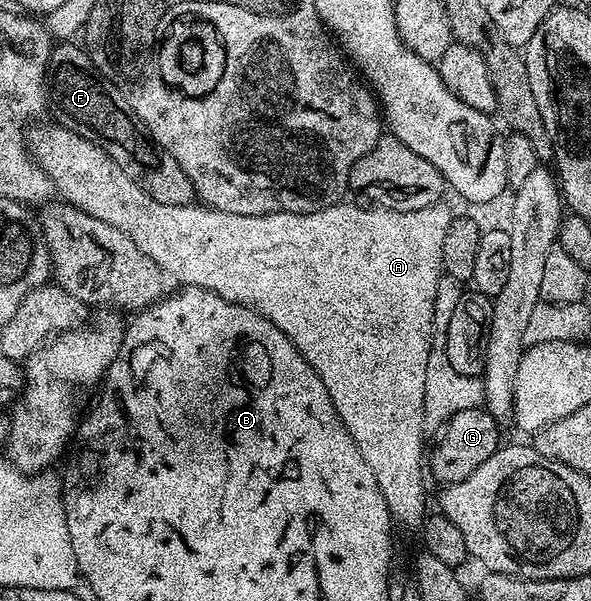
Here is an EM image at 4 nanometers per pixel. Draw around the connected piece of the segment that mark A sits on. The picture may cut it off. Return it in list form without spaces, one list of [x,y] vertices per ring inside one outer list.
[[[53,124],[54,126],[42,126],[39,130],[31,129],[28,134],[28,149],[35,162],[38,163],[38,168],[50,178],[50,185],[56,191],[57,197],[61,201],[75,206],[80,212],[88,212],[88,216],[96,216],[96,220],[104,220],[104,224],[112,224],[112,228],[120,228],[120,232],[124,232],[124,236],[128,236],[132,240],[132,244],[136,244],[136,248],[140,248],[140,252],[144,252],[144,256],[148,256],[152,260],[156,260],[156,264],[166,273],[171,279],[174,278],[178,284],[182,286],[199,286],[205,290],[216,292],[224,300],[229,302],[239,302],[242,306],[249,306],[258,314],[263,314],[265,318],[269,318],[272,324],[276,324],[276,328],[280,328],[284,332],[284,336],[288,336],[288,340],[292,340],[292,344],[304,356],[304,360],[308,360],[308,364],[320,376],[320,380],[324,384],[324,388],[328,388],[328,396],[332,400],[332,404],[336,408],[336,412],[340,416],[340,420],[344,424],[344,428],[348,428],[348,432],[352,436],[352,440],[356,444],[356,448],[360,448],[360,456],[364,456],[364,464],[368,464],[368,468],[372,468],[372,476],[376,476],[376,484],[380,484],[380,492],[384,492],[386,503],[390,509],[390,515],[393,519],[398,518],[418,518],[422,520],[427,517],[428,509],[426,510],[426,478],[424,473],[424,454],[422,458],[422,434],[424,435],[424,427],[422,425],[422,417],[424,416],[424,380],[428,376],[428,356],[430,348],[433,344],[434,336],[434,305],[436,304],[436,288],[438,287],[438,279],[442,277],[444,271],[442,266],[441,249],[444,246],[444,236],[447,235],[447,229],[452,219],[452,212],[446,207],[446,204],[437,206],[429,206],[428,208],[420,208],[419,210],[388,210],[385,208],[375,208],[370,204],[361,204],[362,206],[353,206],[352,203],[343,201],[341,204],[326,206],[323,210],[316,212],[308,212],[307,214],[297,214],[296,212],[284,212],[278,210],[274,214],[261,214],[260,216],[240,216],[232,212],[220,212],[212,210],[205,204],[191,204],[189,206],[177,206],[176,204],[160,204],[160,200],[152,200],[152,196],[148,196],[148,192],[144,192],[132,180],[132,176],[128,176],[125,165],[117,162],[109,149],[92,144],[92,140],[84,140],[84,136],[80,136],[76,132],[67,130],[61,124]]]

